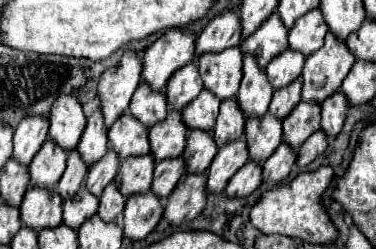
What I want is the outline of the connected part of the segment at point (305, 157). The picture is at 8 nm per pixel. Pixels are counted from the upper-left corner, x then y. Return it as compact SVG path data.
M322 129L314 131L314 133L302 143L302 147L300 147L300 151L298 151L298 161L296 161L296 163L298 163L300 167L306 167L310 161L314 161L318 155L324 153L326 145L328 145L328 139L326 139L324 131L322 131Z

